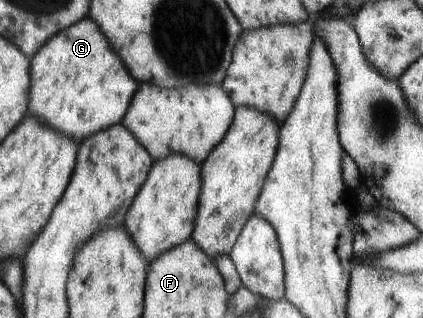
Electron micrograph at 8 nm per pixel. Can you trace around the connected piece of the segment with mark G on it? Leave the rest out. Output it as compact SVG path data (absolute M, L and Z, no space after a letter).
M82 18L51 36L29 61L32 84L28 112L82 142L88 134L120 122L138 88L138 80L130 76L92 18Z

